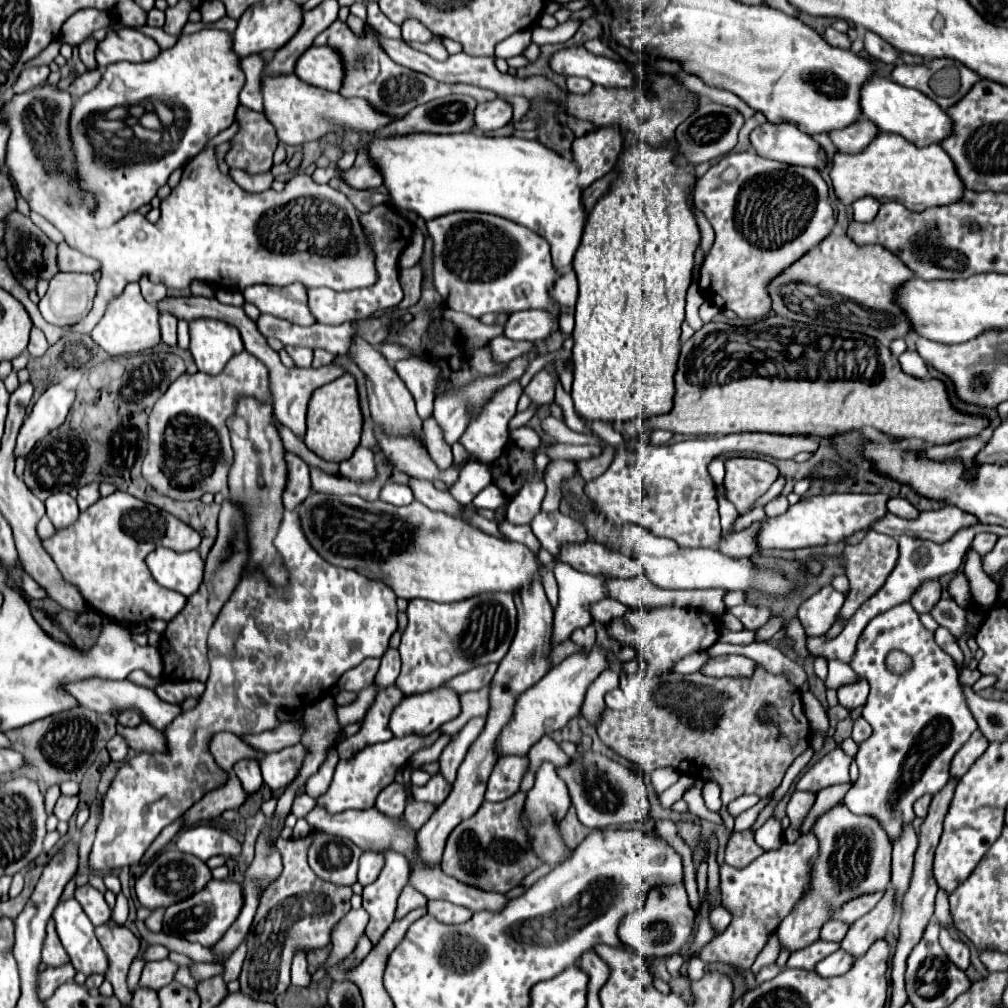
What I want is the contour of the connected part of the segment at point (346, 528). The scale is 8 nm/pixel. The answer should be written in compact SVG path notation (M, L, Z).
M311 492L297 506L297 512L309 544L321 554L321 558L335 566L357 570L371 580L385 582L405 600L425 598L433 602L457 602L481 592L513 594L531 580L537 580L539 560L523 544L489 536L469 522L445 516L445 512L433 512L421 502L411 502L399 508L383 500L369 502L361 500L361 496L321 496L321 492Z

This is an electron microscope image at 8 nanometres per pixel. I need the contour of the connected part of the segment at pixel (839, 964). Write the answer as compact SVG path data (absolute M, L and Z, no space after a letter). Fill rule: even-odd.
M837 950L833 954L829 954L825 960L821 960L817 966L815 966L815 972L823 978L831 978L831 976L841 976L845 972L849 972L849 968L853 966L855 958L849 956L849 952L845 954L845 950Z

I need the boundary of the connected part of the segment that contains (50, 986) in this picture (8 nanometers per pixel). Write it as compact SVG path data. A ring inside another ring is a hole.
M63 964L61 968L47 968L45 972L41 972L41 976L39 976L41 1000L47 1000L55 992L55 988L73 980L73 976L75 976L75 968L71 964Z

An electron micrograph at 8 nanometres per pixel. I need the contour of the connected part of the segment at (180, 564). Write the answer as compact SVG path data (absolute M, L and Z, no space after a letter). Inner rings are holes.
M157 548L147 556L147 566L161 586L177 590L189 598L201 586L205 562L197 550L177 554L167 548Z

